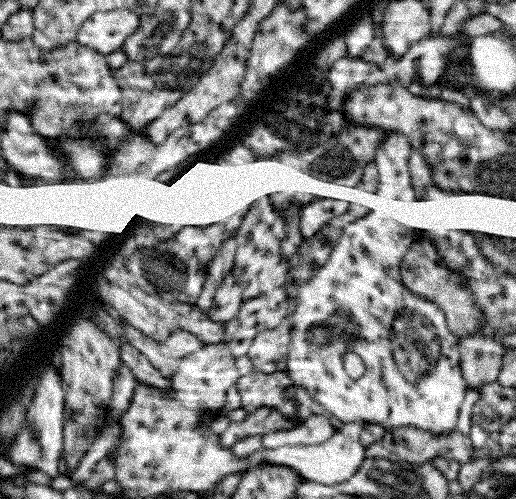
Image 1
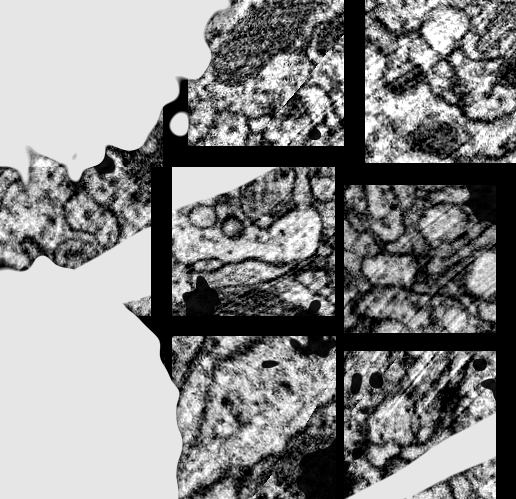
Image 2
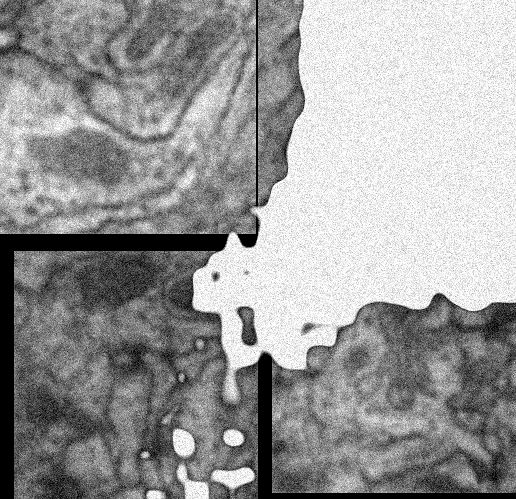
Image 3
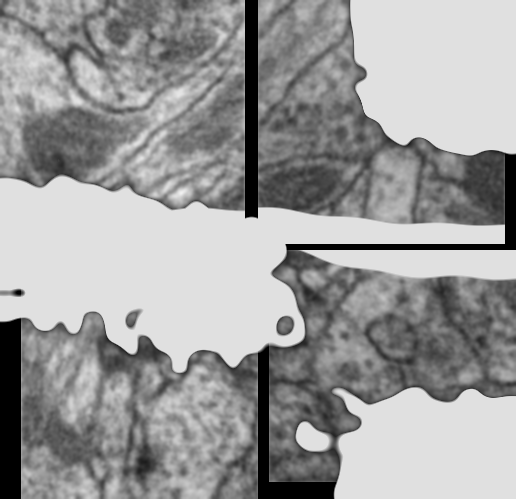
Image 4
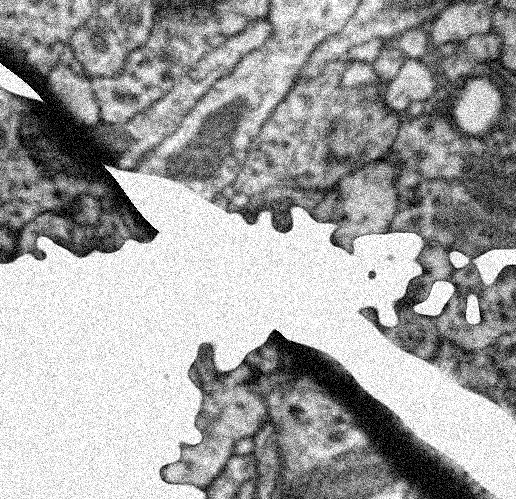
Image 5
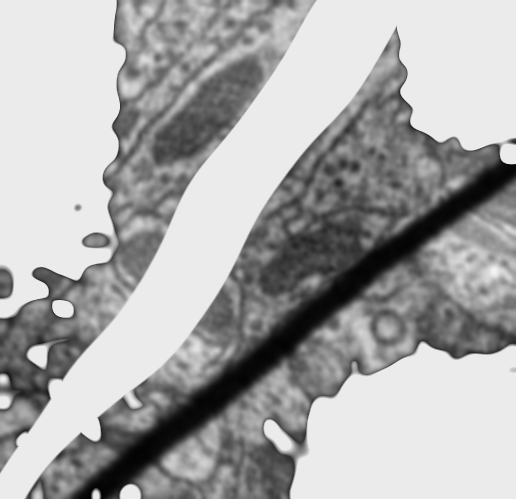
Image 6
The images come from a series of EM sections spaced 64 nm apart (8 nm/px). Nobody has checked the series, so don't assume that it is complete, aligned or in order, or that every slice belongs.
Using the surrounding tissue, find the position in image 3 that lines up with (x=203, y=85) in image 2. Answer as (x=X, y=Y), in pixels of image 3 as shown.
(x=66, y=306)

